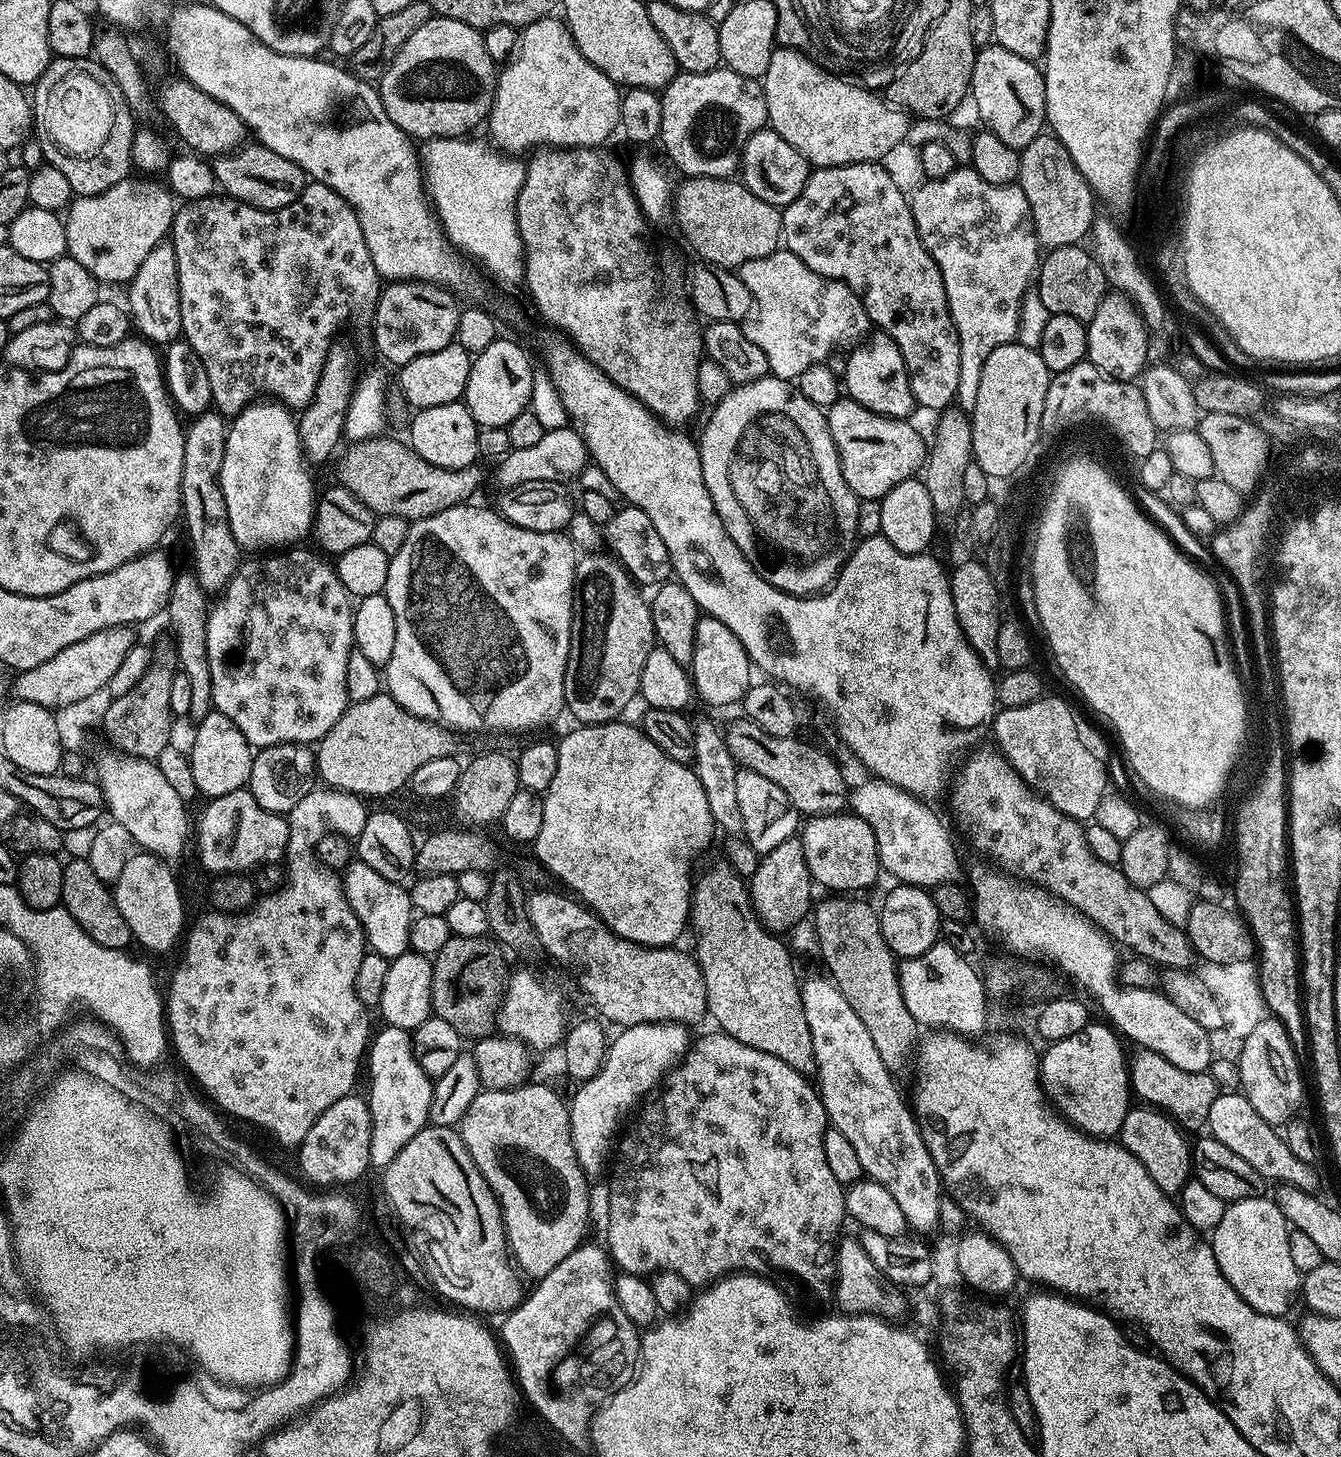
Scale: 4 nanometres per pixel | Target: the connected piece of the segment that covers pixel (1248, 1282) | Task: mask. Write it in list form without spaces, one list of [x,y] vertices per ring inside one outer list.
[[[1254,1194],[1250,1198],[1242,1198],[1234,1203],[1232,1201],[1225,1207],[1222,1220],[1212,1230],[1210,1242],[1224,1246],[1228,1242],[1244,1244],[1244,1242],[1256,1242],[1260,1234],[1264,1236],[1264,1270],[1226,1270],[1224,1277],[1234,1290],[1238,1291],[1240,1297],[1256,1312],[1267,1316],[1284,1316],[1291,1306],[1295,1296],[1299,1295],[1302,1288],[1302,1274],[1294,1266],[1290,1257],[1289,1234],[1290,1225],[1282,1214],[1279,1203],[1275,1199],[1268,1199],[1267,1196]]]

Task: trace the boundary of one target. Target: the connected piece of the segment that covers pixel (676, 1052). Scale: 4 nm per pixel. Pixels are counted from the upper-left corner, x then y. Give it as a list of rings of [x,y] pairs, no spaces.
[[[663,1022],[661,1024],[629,1024],[615,1037],[611,1037],[597,1073],[583,1081],[580,1088],[570,1096],[568,1117],[572,1131],[572,1145],[579,1164],[579,1171],[588,1176],[600,1176],[608,1164],[612,1143],[620,1123],[628,1111],[655,1086],[667,1077],[690,1052],[688,1032],[683,1023]]]

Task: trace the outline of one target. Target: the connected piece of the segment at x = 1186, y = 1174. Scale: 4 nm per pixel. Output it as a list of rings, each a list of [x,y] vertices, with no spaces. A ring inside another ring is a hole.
[[[1151,1106],[1139,1107],[1133,1107],[1126,1114],[1118,1133],[1119,1143],[1124,1145],[1131,1159],[1146,1166],[1146,1174],[1156,1183],[1158,1190],[1162,1190],[1165,1196],[1175,1197],[1193,1175],[1193,1149],[1184,1141],[1185,1133],[1165,1113]]]

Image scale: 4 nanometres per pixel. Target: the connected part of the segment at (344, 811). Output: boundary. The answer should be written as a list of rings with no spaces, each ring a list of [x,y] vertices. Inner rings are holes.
[[[327,786],[313,787],[312,791],[294,806],[294,810],[286,813],[286,823],[289,828],[289,842],[286,853],[286,886],[282,886],[279,891],[265,895],[251,910],[241,914],[229,914],[208,910],[205,916],[200,916],[196,921],[191,921],[186,932],[186,939],[183,941],[184,957],[180,960],[180,965],[176,964],[174,971],[178,974],[178,984],[170,984],[174,990],[178,990],[178,996],[182,998],[182,1008],[188,1010],[198,1010],[198,1024],[206,1026],[206,1082],[210,1082],[214,1096],[225,1108],[252,1117],[262,1124],[267,1124],[270,1130],[269,1137],[276,1139],[280,1144],[299,1144],[306,1138],[310,1126],[314,1126],[316,1119],[338,1098],[349,1095],[356,1084],[356,1075],[361,1075],[362,1061],[370,1047],[370,1031],[368,1032],[369,1009],[359,1000],[355,993],[355,979],[358,973],[358,966],[362,965],[362,960],[366,953],[366,941],[364,931],[350,906],[350,902],[344,893],[344,886],[341,877],[333,869],[325,868],[316,858],[315,848],[323,836],[333,835],[334,830],[348,830],[344,828],[356,828],[363,830],[368,821],[370,811],[361,797],[340,792],[337,788]]]

